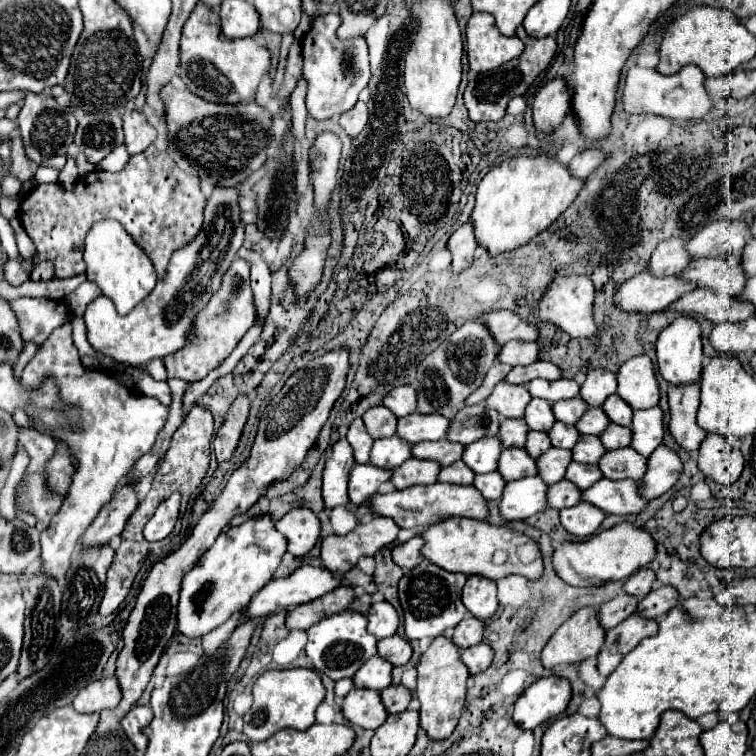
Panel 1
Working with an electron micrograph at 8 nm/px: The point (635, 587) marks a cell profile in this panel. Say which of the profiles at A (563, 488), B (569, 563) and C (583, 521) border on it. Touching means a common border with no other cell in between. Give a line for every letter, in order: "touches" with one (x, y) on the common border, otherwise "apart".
A: apart
B: touches (636, 570)
C: apart

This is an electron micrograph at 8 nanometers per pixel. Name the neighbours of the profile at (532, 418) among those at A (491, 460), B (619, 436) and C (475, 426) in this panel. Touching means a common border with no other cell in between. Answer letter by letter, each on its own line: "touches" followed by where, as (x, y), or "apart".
A: apart
B: apart
C: apart

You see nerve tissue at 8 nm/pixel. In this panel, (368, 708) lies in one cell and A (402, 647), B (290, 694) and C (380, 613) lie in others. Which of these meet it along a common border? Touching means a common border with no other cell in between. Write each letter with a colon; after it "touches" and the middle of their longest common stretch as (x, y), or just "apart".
A: apart
B: apart
C: apart

